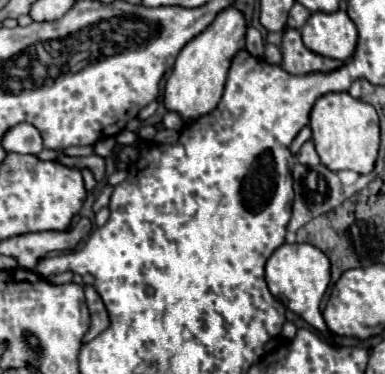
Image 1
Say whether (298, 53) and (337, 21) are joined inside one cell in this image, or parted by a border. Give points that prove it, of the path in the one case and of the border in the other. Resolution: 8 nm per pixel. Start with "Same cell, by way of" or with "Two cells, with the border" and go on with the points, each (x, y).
Two cells, with the border (300, 31), (303, 43), (308, 50), (320, 54), (320, 56), (340, 60), (340, 62), (344, 63)

